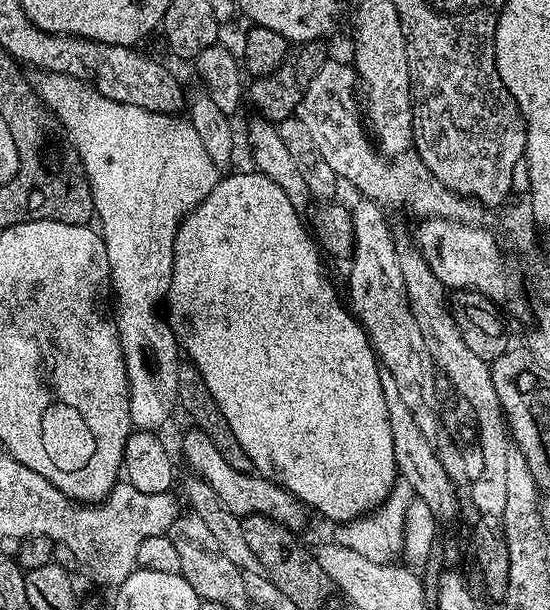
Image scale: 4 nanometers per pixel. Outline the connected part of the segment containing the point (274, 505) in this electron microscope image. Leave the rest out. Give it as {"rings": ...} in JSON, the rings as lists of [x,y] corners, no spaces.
{"rings":[[[196,427],[190,430],[183,439],[183,455],[192,468],[190,470],[196,476],[203,478],[205,482],[210,483],[215,493],[219,495],[220,501],[232,514],[239,518],[253,513],[263,514],[264,517],[275,519],[280,525],[285,525],[291,530],[301,530],[308,512],[306,506],[297,500],[297,497],[275,484],[272,478],[254,472],[245,473],[235,470],[226,462],[223,455],[220,455],[215,443],[205,432]]]}

